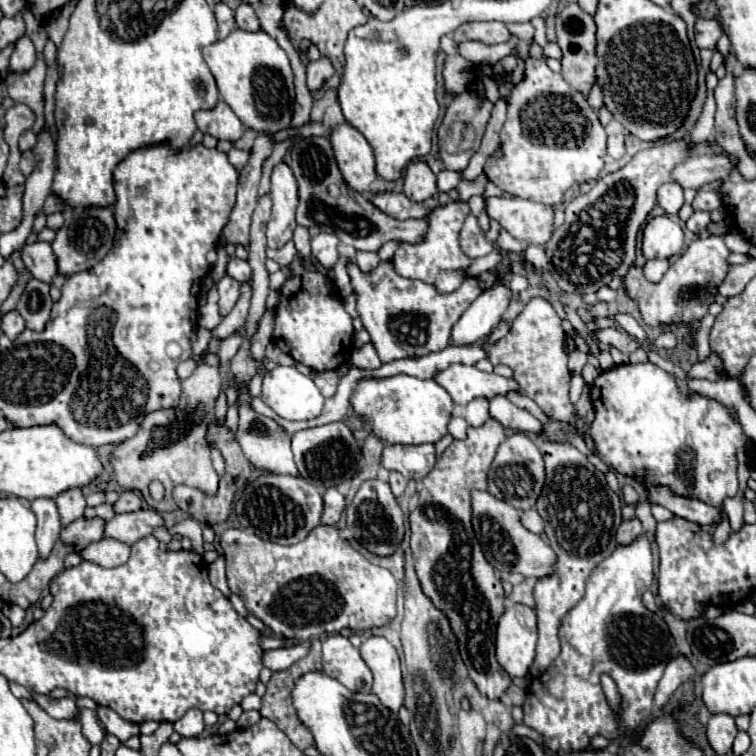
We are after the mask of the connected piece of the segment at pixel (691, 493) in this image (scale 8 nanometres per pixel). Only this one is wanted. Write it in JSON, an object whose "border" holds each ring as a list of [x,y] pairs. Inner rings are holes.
{"border":[[[648,362],[648,364],[626,364],[626,366],[616,366],[608,372],[602,372],[592,388],[590,388],[590,396],[592,396],[592,404],[594,404],[594,412],[596,412],[596,420],[592,422],[592,428],[590,428],[590,434],[592,434],[592,442],[594,442],[594,452],[610,466],[614,468],[618,474],[624,474],[624,476],[636,476],[638,472],[646,472],[646,486],[668,486],[672,494],[676,496],[686,496],[686,498],[696,498],[696,500],[702,500],[706,504],[722,504],[726,496],[736,496],[738,492],[738,478],[736,478],[736,450],[738,448],[750,448],[752,446],[752,440],[742,432],[742,426],[738,422],[738,416],[734,410],[714,402],[714,400],[706,400],[702,398],[700,394],[692,394],[690,398],[684,398],[680,394],[680,390],[676,388],[676,382],[674,378],[664,372],[662,368],[658,368],[656,364]]]}

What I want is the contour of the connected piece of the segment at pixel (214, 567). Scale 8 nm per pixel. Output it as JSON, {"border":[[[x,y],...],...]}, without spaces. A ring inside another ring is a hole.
{"border":[[[218,556],[210,566],[208,566],[208,576],[214,588],[218,588],[224,596],[230,596],[230,588],[226,584],[226,574],[224,574],[224,556]]]}

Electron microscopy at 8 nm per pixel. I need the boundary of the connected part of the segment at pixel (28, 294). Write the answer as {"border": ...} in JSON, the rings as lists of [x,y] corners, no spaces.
{"border":[[[32,278],[18,300],[18,312],[26,322],[26,328],[42,332],[52,310],[52,298],[48,294],[50,286]]]}

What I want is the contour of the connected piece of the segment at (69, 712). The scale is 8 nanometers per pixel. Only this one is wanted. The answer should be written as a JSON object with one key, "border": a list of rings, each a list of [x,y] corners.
{"border":[[[32,692],[32,700],[40,708],[44,708],[50,716],[54,716],[54,718],[72,718],[72,716],[76,716],[76,702],[74,702],[74,698],[66,696],[62,700],[54,700],[54,698],[46,696],[46,694]]]}

